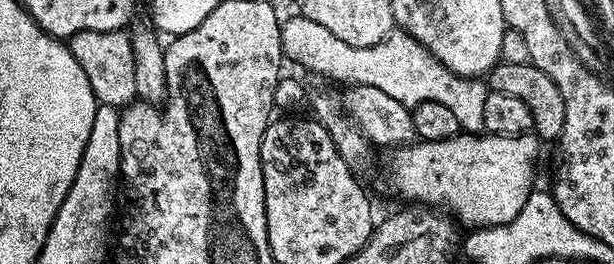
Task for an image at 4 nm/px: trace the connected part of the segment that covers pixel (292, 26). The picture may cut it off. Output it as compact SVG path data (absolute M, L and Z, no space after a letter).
M301 16L293 17L282 22L282 53L287 63L295 62L314 74L323 74L345 84L380 88L380 92L388 92L388 96L411 108L436 100L436 104L445 104L456 115L463 131L482 130L487 83L478 78L459 78L405 30L395 29L380 44L372 44L372 48L352 48L352 44L336 40L328 28Z

